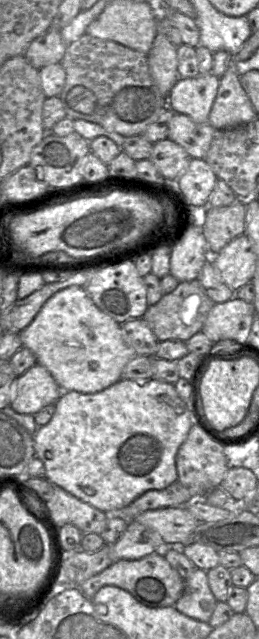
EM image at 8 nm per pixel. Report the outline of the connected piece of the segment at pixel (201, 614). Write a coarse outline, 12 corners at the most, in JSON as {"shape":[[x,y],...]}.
{"shape":[[195,568],[174,607],[208,623],[217,600]]}

